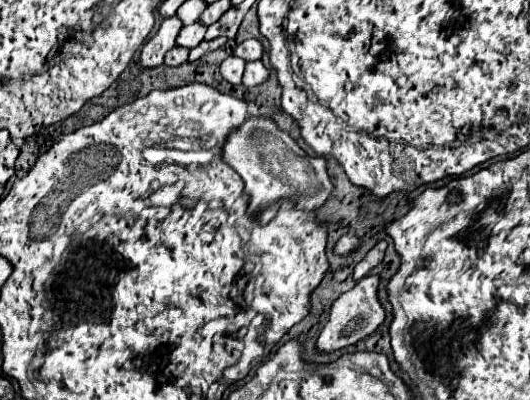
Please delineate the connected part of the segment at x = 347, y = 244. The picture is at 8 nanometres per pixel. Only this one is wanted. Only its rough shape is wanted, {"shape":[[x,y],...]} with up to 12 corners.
{"shape":[[353,233],[337,241],[335,253],[347,255],[359,247]]}

